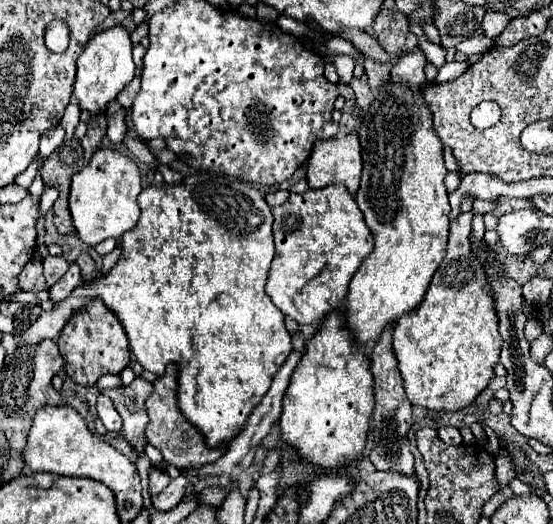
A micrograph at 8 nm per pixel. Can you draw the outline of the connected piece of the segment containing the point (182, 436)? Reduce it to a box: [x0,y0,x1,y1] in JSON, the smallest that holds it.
[145,369,223,471]

